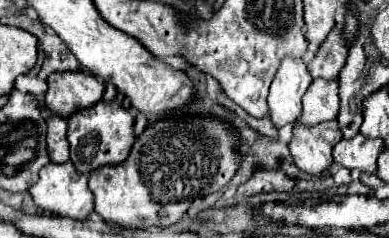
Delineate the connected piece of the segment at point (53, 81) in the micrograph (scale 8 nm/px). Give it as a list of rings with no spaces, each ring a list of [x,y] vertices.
[[[86,72],[50,74],[48,86],[46,106],[60,118],[70,118],[70,114],[94,106],[104,94],[104,84]]]

